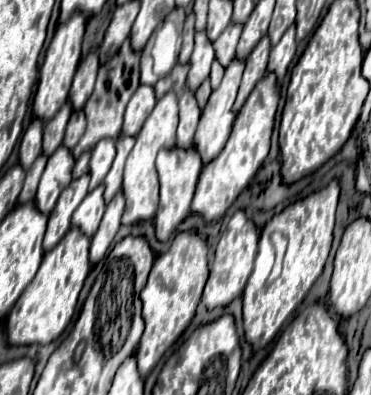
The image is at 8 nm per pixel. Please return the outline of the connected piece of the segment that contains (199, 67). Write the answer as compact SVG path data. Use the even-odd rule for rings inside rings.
M197 32L195 34L195 50L191 54L191 70L189 70L189 76L187 76L187 88L191 88L193 92L197 90L197 86L209 76L209 68L211 68L211 62L215 58L215 50L213 50L213 44L211 40L205 36L205 32Z

